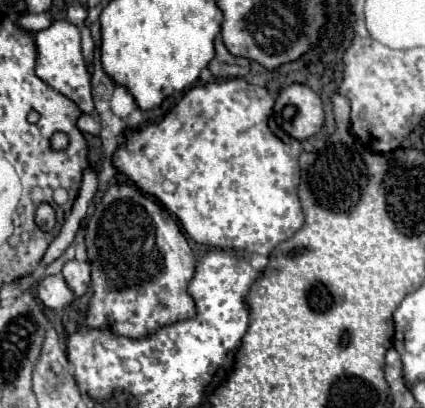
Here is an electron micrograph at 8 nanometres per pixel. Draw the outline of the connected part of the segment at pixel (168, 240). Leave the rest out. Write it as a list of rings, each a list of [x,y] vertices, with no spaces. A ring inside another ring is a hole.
[[[113,184],[107,188],[99,204],[93,208],[87,224],[87,256],[91,260],[91,288],[93,294],[87,304],[85,326],[91,330],[113,330],[123,338],[147,338],[153,330],[169,326],[169,322],[181,322],[193,318],[193,298],[185,286],[193,278],[195,256],[187,244],[187,238],[179,230],[177,220],[153,198],[145,198],[135,186]]]

